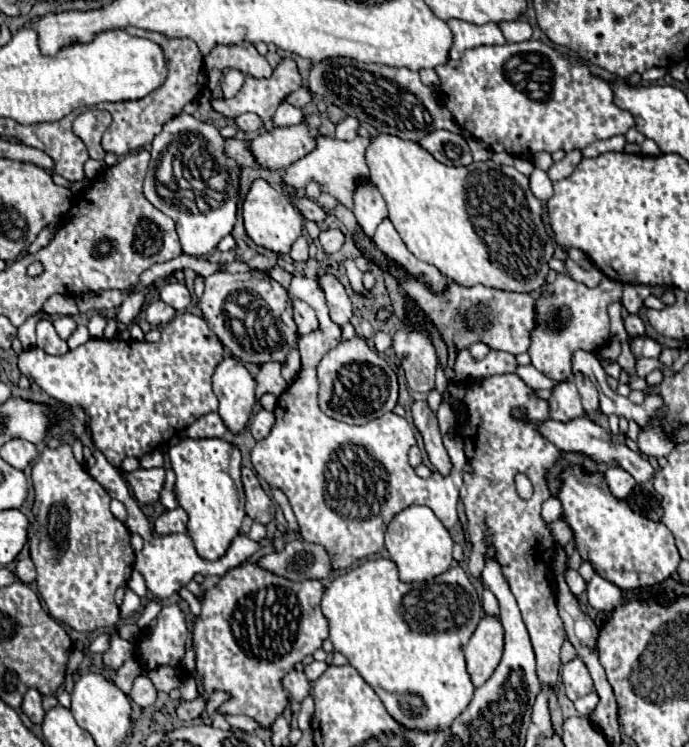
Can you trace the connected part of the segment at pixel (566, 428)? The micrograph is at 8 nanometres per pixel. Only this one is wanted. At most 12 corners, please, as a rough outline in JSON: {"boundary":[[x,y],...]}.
{"boundary":[[587,417],[549,419],[539,433],[561,451],[613,461],[637,483],[653,467]]}

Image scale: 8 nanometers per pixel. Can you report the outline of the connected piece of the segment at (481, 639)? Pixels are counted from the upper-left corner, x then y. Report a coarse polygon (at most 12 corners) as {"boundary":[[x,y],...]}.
{"boundary":[[483,617],[465,647],[467,673],[481,687],[503,653],[499,619]]}

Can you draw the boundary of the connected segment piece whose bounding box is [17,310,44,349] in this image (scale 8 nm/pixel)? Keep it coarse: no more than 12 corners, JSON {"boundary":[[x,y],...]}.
{"boundary":[[40,310],[18,328],[24,349],[36,346],[36,323]]}

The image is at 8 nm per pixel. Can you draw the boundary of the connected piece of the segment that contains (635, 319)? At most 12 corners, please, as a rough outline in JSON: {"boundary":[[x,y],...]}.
{"boundary":[[627,315],[625,329],[631,337],[645,333],[639,315]]}

